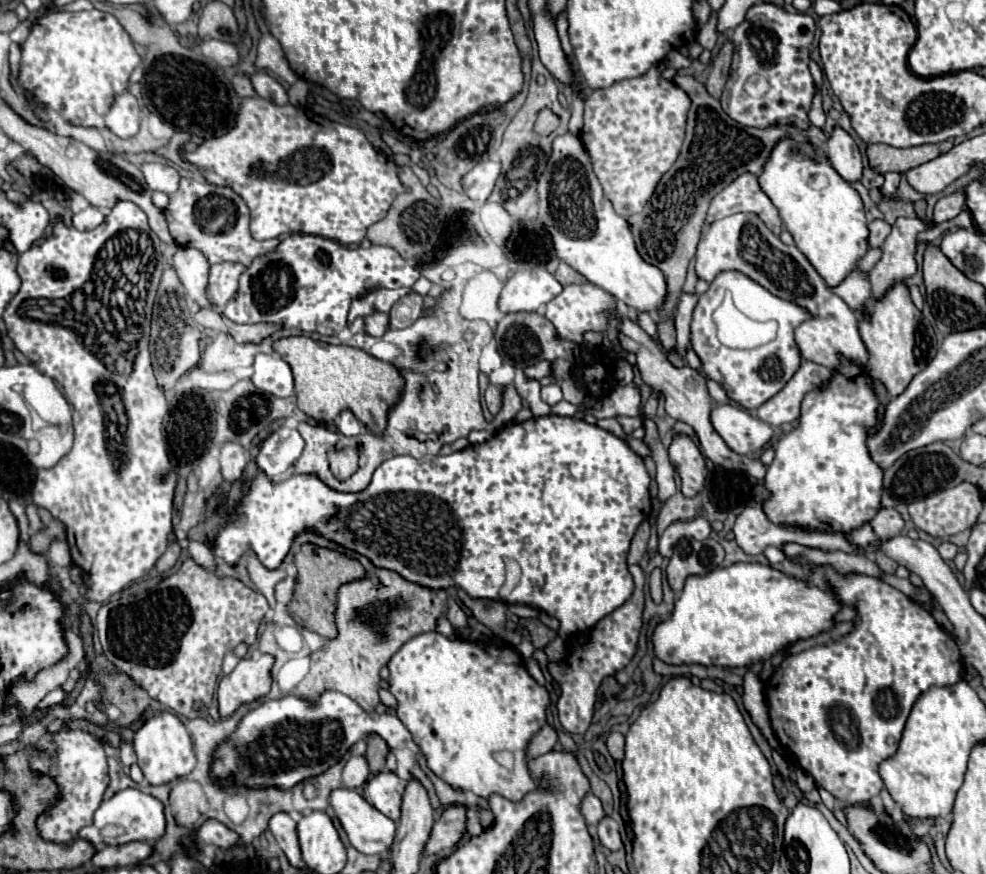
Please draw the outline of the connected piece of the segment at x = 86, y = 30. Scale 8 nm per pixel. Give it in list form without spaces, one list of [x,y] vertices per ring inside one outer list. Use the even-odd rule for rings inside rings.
[[[54,9],[34,23],[28,41],[22,45],[20,85],[32,91],[38,101],[48,105],[48,109],[58,111],[64,119],[72,123],[72,121],[84,119],[90,107],[98,115],[104,115],[112,105],[112,97],[116,93],[126,91],[128,77],[138,67],[138,63],[140,63],[140,55],[134,43],[130,35],[126,35],[126,29],[118,23],[114,15],[98,11],[98,9],[80,11],[80,13]]]

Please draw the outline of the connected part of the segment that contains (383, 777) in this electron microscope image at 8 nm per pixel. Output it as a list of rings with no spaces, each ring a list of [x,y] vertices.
[[[382,771],[364,783],[364,799],[390,819],[398,821],[406,783],[408,781],[400,779],[396,773]]]

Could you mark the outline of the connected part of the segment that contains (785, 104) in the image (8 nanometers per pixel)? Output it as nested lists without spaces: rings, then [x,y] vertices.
[[[770,3],[754,5],[732,35],[736,53],[732,57],[728,83],[720,97],[722,109],[746,127],[764,129],[774,125],[794,125],[798,129],[808,129],[808,111],[816,93],[808,69],[814,29],[814,19],[806,13],[786,13]]]

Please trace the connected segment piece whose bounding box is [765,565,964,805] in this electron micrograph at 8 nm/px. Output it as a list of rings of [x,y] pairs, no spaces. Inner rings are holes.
[[[816,565],[806,577],[806,583],[822,591],[832,591],[842,605],[856,607],[854,631],[830,645],[788,655],[775,669],[765,683],[772,731],[778,741],[798,757],[800,767],[838,801],[852,805],[866,803],[882,789],[878,767],[896,753],[912,705],[934,685],[948,687],[958,683],[962,679],[962,655],[954,637],[936,623],[928,609],[920,607],[878,577],[862,573],[840,575],[832,565]]]

